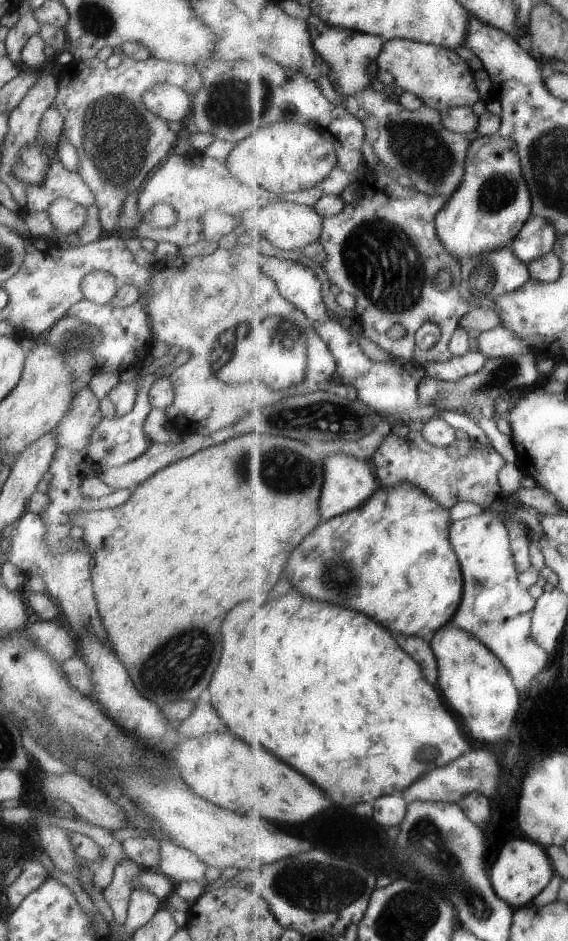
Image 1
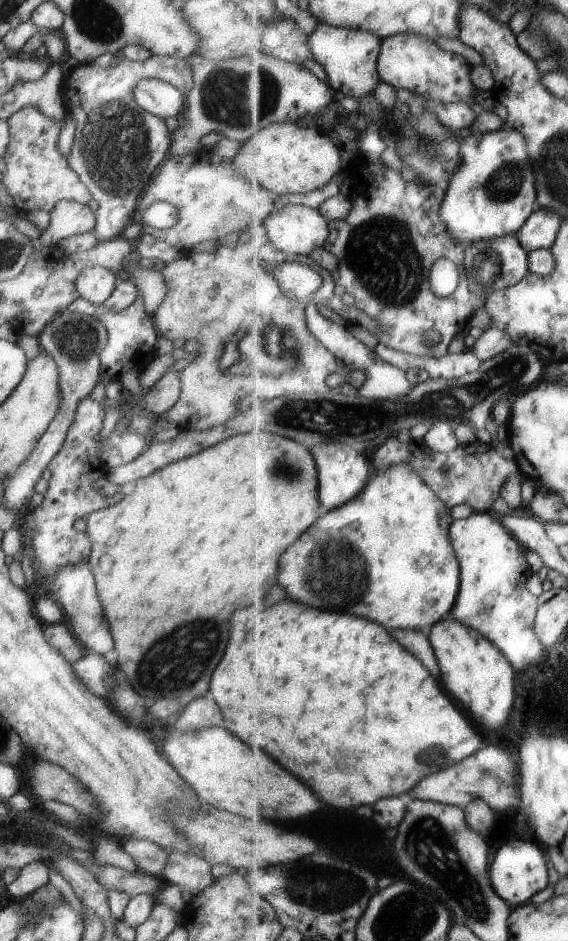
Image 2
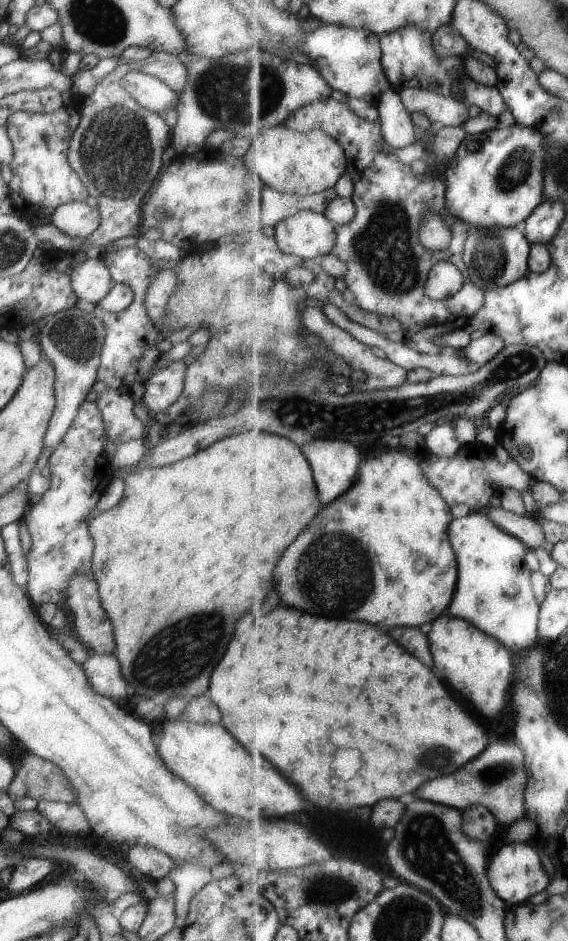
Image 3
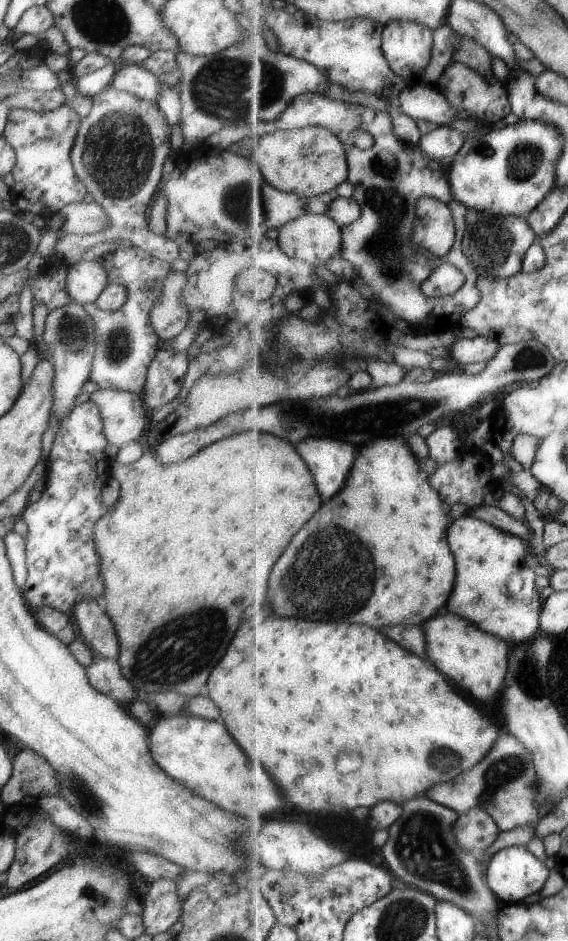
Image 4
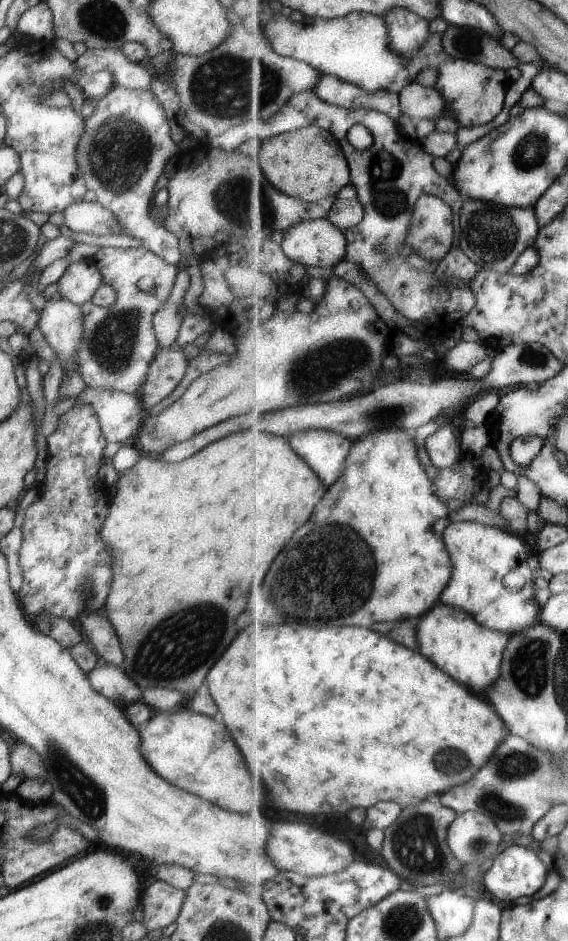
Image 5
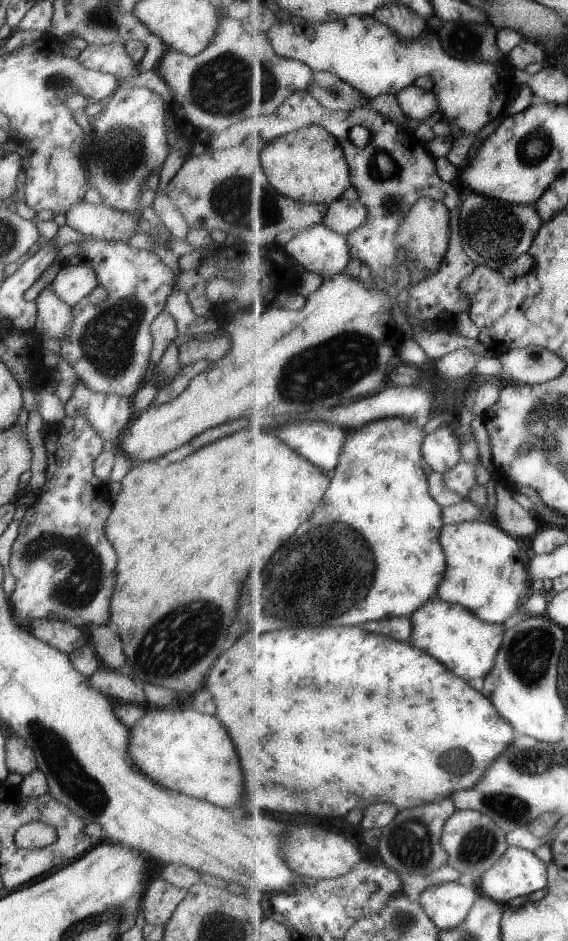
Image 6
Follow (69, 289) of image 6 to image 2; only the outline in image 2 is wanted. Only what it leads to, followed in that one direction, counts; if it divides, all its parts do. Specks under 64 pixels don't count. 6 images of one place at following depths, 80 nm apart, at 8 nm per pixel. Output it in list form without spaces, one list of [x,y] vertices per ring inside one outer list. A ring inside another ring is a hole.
[[[93,265],[82,268],[82,272],[75,277],[74,285],[79,297],[83,297],[90,303],[101,305],[111,294],[116,282],[110,270]]]

